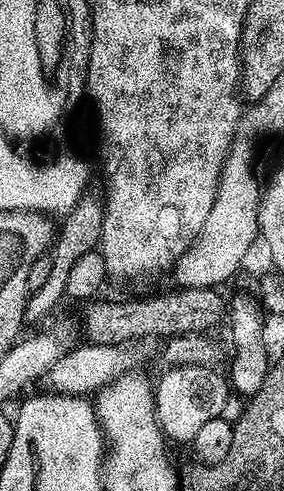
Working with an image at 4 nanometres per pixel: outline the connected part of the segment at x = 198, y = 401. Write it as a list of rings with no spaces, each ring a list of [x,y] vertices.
[[[202,364],[173,365],[154,386],[156,395],[156,419],[160,422],[160,431],[169,443],[184,442],[191,444],[194,436],[206,423],[221,417],[228,406],[230,382],[216,370]]]

